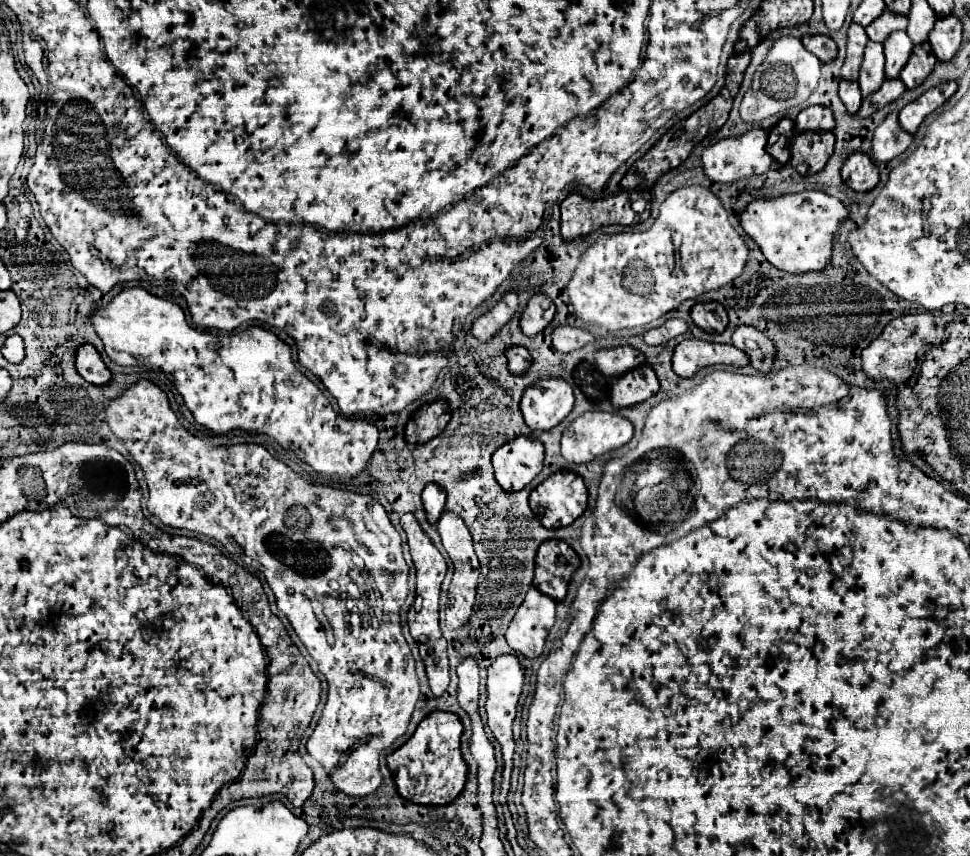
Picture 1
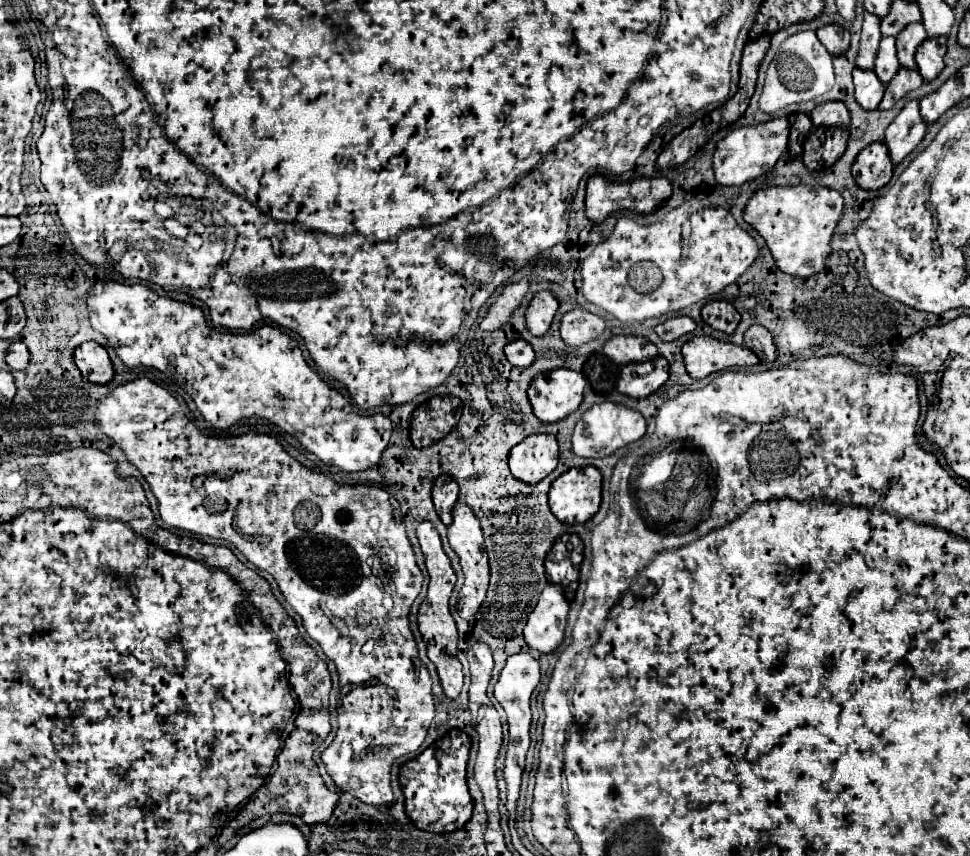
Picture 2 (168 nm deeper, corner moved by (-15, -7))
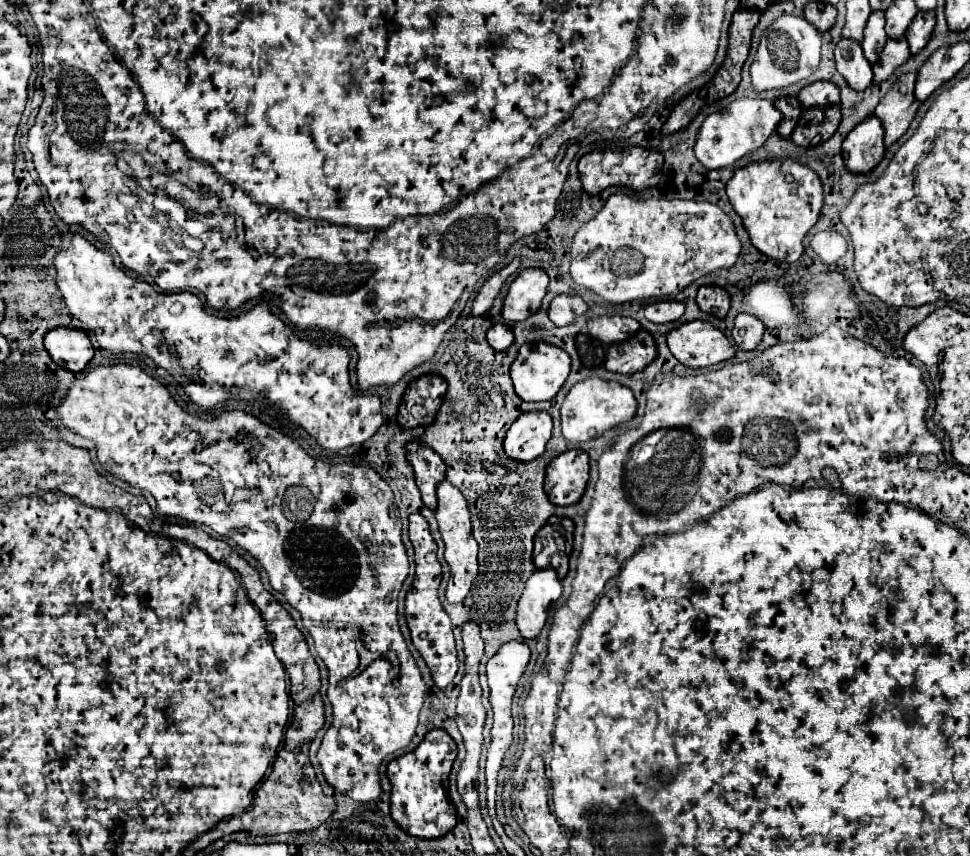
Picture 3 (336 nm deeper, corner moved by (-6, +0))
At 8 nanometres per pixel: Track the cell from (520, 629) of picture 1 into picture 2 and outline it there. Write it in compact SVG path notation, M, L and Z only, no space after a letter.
M546 586L524 626L524 640L540 654L552 654L564 640L568 600L560 586Z

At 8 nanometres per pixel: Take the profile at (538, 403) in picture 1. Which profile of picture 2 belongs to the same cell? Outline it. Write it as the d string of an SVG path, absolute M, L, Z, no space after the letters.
M558 368L536 376L528 388L528 398L536 418L544 424L564 420L580 406L584 386L584 376L568 368Z

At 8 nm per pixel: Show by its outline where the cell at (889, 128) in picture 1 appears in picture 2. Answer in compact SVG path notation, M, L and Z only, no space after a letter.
M912 100L902 108L896 120L886 128L884 144L888 146L892 164L898 164L900 160L904 160L922 142L924 134L926 134L926 124L920 118L918 102Z

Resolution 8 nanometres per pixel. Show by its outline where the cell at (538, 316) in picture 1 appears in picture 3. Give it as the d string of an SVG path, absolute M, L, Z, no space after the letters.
M523 269L517 279L511 283L509 293L503 301L501 317L505 321L523 321L531 313L535 313L545 297L549 277L543 269Z

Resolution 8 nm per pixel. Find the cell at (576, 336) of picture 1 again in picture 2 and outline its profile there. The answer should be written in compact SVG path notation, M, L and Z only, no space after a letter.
M572 310L562 318L560 334L568 346L580 346L602 336L606 324L600 316L586 310Z

